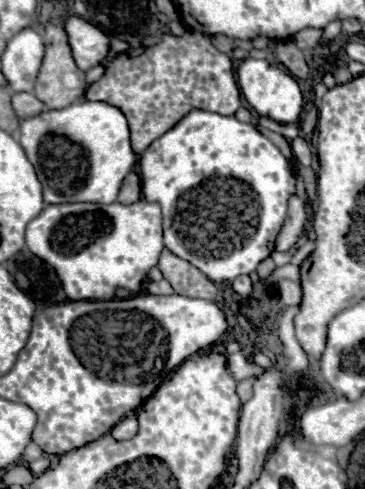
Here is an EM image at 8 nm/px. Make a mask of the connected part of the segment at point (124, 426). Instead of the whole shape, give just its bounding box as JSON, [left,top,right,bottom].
[110,413,138,441]

